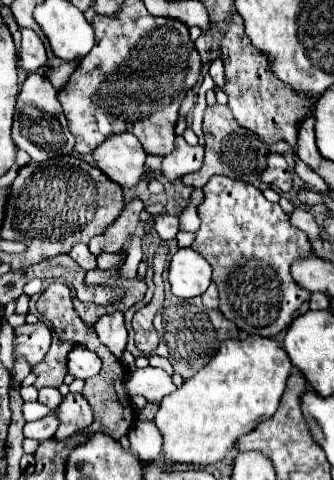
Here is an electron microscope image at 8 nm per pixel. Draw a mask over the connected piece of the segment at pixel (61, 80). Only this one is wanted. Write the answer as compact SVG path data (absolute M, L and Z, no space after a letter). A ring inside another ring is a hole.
M47 49L47 57L49 59L45 63L45 77L59 91L67 83L67 79L71 77L71 73L77 69L79 61L63 61L63 59L55 57L51 49Z

